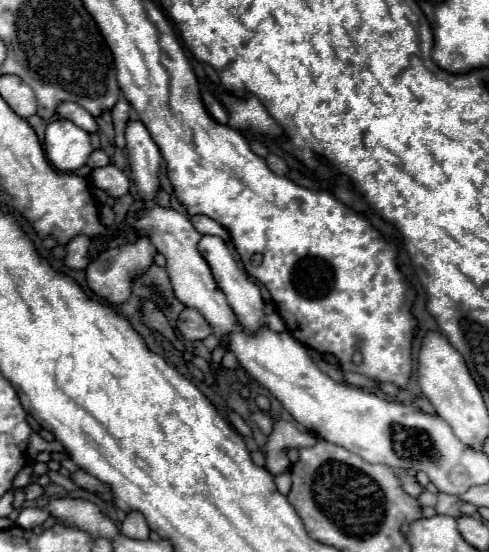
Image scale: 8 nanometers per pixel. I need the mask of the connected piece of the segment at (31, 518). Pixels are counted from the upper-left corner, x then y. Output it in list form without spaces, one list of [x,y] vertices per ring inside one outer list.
[[[22,509],[20,517],[16,519],[16,523],[22,529],[34,529],[41,526],[48,519],[48,511],[46,509]]]

